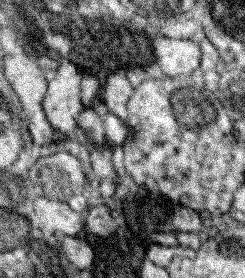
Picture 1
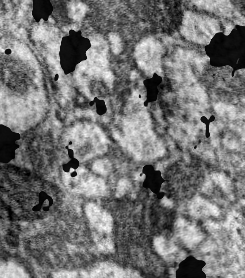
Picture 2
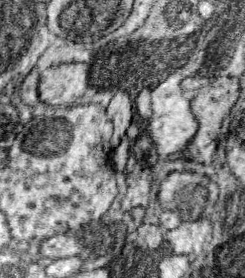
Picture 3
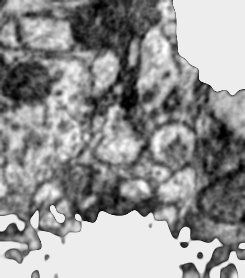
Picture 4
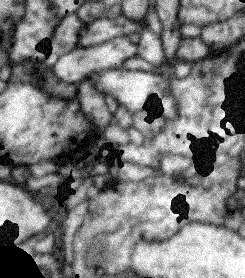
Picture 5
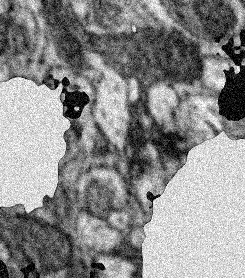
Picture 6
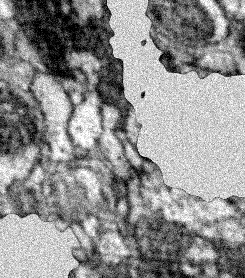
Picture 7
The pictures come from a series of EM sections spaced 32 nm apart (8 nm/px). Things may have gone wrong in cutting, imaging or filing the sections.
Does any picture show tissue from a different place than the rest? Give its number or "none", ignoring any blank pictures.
5

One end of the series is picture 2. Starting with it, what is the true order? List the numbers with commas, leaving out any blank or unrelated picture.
2, 4, 6, 3, 1, 7

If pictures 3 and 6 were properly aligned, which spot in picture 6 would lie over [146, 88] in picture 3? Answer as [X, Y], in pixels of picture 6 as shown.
[133, 79]

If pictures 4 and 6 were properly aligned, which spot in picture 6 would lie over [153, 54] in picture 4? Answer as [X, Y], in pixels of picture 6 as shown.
[113, 92]

